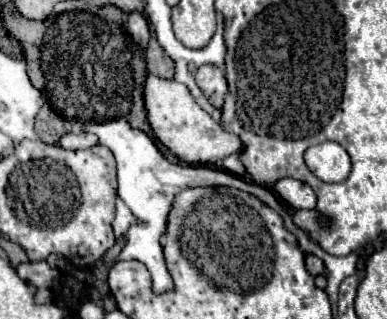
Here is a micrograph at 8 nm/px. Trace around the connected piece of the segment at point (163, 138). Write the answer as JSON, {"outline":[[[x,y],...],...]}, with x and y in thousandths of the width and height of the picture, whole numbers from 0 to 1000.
{"outline":[[[382,238],[372,282],[377,345],[388,395],[403,433],[450,476],[470,508],[486,514],[563,514],[594,483],[620,483],[625,445],[610,420],[584,414],[563,382],[553,382],[491,301],[481,270],[450,251],[419,251],[408,238]]]}

